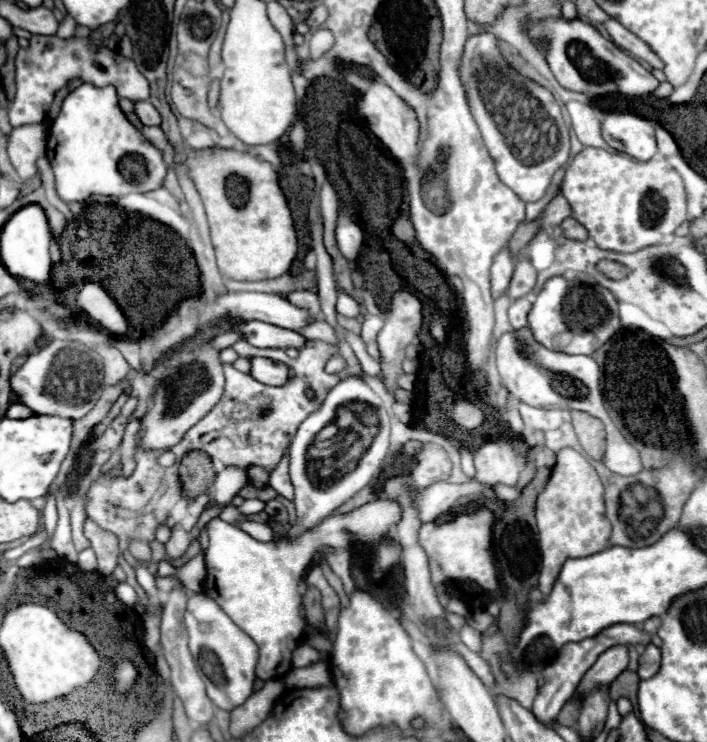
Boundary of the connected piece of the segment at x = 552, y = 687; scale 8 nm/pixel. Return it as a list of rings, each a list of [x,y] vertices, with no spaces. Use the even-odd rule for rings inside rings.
[[[614,624],[614,626],[606,628],[604,632],[600,632],[594,638],[586,638],[586,640],[580,640],[580,642],[566,644],[564,652],[560,652],[560,656],[550,666],[546,666],[546,670],[544,670],[546,682],[538,690],[538,696],[536,696],[536,702],[534,702],[534,710],[532,710],[536,720],[542,722],[544,726],[552,726],[556,716],[558,716],[558,712],[562,710],[562,706],[572,698],[572,694],[574,694],[580,678],[584,676],[584,672],[596,662],[596,658],[602,652],[606,652],[612,646],[620,646],[620,644],[624,644],[624,646],[628,646],[628,644],[646,646],[646,644],[650,644],[650,634],[646,630],[642,630],[640,626],[636,626],[636,624]]]

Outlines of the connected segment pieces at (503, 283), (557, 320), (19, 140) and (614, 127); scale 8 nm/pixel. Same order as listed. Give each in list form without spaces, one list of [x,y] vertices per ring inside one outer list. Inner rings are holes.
[[[504,250],[500,252],[500,256],[496,256],[492,264],[492,298],[500,298],[502,294],[506,294],[512,280],[512,272],[514,272],[514,260],[508,254],[508,250]]]
[[[554,276],[546,280],[544,288],[538,292],[536,302],[528,314],[528,328],[536,342],[548,350],[564,354],[594,354],[604,346],[618,330],[620,318],[614,306],[604,304],[606,294],[598,288],[596,282],[576,282],[566,280],[564,276]]]
[[[44,124],[14,128],[8,136],[8,156],[20,178],[28,180],[36,174],[36,160],[44,154]]]
[[[606,112],[602,122],[602,136],[608,146],[640,162],[646,162],[658,154],[654,122],[634,112]]]

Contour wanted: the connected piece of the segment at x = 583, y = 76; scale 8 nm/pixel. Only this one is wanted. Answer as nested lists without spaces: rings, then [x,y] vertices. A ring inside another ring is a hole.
[[[564,16],[540,18],[530,22],[528,34],[536,44],[544,44],[548,66],[556,76],[556,80],[560,82],[560,86],[564,86],[566,90],[584,92],[592,96],[614,94],[614,92],[622,92],[624,96],[646,96],[658,86],[658,80],[646,68],[642,68],[624,50],[614,46],[614,42],[604,38],[592,24],[582,22],[580,18],[574,20],[566,20]],[[580,52],[588,52],[594,58],[594,62],[590,62],[592,66],[584,66]]]

